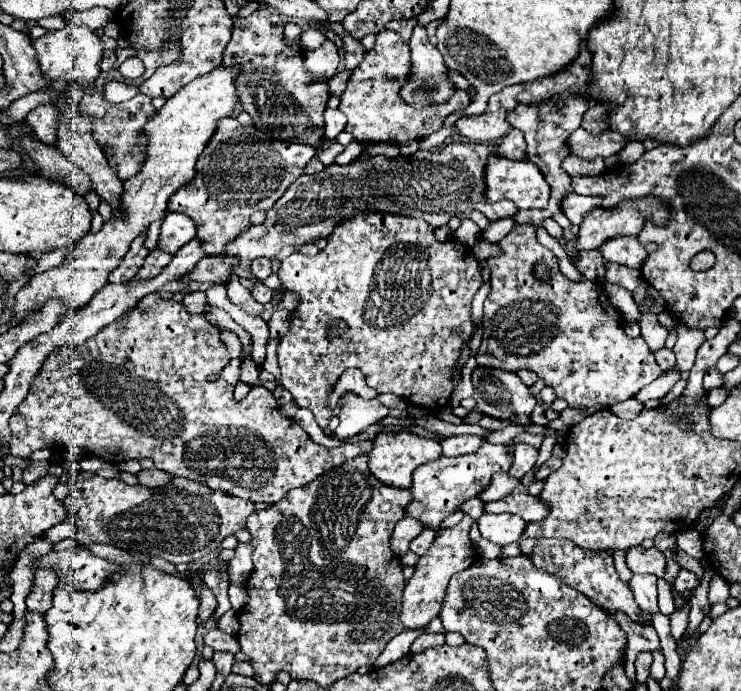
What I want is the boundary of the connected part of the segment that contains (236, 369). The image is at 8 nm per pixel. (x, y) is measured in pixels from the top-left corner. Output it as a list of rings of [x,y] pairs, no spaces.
[[[233,359],[220,373],[220,377],[227,379],[231,385],[239,383],[239,375],[241,375],[241,361],[239,359]]]

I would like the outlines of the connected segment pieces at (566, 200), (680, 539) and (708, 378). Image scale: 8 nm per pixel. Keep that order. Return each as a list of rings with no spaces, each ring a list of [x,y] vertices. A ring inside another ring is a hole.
[[[567,193],[561,201],[561,211],[565,213],[565,217],[573,223],[573,225],[579,225],[579,221],[583,221],[583,213],[591,211],[593,207],[599,205],[599,199],[597,197],[583,197],[583,195],[577,195],[577,193]]]
[[[687,529],[683,533],[677,535],[677,545],[689,553],[691,557],[697,557],[697,559],[703,559],[705,557],[705,551],[703,551],[703,537],[699,535],[699,531],[695,529]]]
[[[711,367],[707,371],[703,378],[703,387],[707,391],[715,389],[715,387],[725,387],[725,381],[723,381],[723,375],[717,371],[717,367]]]

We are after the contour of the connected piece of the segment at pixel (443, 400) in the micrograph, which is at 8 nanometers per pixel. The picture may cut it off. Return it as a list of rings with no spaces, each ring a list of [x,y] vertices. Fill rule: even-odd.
[[[365,209],[363,213],[357,211],[351,219],[343,221],[343,225],[333,229],[333,233],[327,241],[327,247],[321,249],[319,255],[307,257],[307,255],[301,255],[295,251],[293,255],[289,255],[287,259],[281,261],[277,275],[279,275],[279,279],[287,291],[301,295],[301,303],[297,305],[297,309],[291,315],[289,331],[281,337],[281,343],[277,347],[277,359],[279,359],[279,367],[281,367],[281,383],[293,395],[293,399],[299,407],[307,407],[313,411],[315,421],[321,429],[325,429],[333,417],[333,411],[327,407],[329,393],[347,367],[361,369],[367,385],[377,389],[379,393],[395,393],[395,395],[403,397],[405,401],[409,401],[411,405],[439,413],[449,403],[449,397],[455,389],[453,375],[455,375],[455,369],[459,365],[461,351],[471,341],[471,337],[475,333],[475,325],[471,321],[471,301],[483,283],[479,261],[475,259],[471,249],[463,249],[455,239],[449,239],[445,243],[435,241],[433,227],[427,225],[427,221],[423,221],[423,219],[411,219],[411,217],[401,217],[401,215],[393,215],[393,213],[379,213],[379,211]]]

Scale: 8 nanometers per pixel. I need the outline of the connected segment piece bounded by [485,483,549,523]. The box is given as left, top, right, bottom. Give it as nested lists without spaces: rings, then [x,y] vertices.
[[[517,485],[507,497],[485,503],[485,513],[515,513],[523,517],[527,523],[543,521],[549,515],[549,505],[543,503],[539,497],[529,495],[525,485]]]

